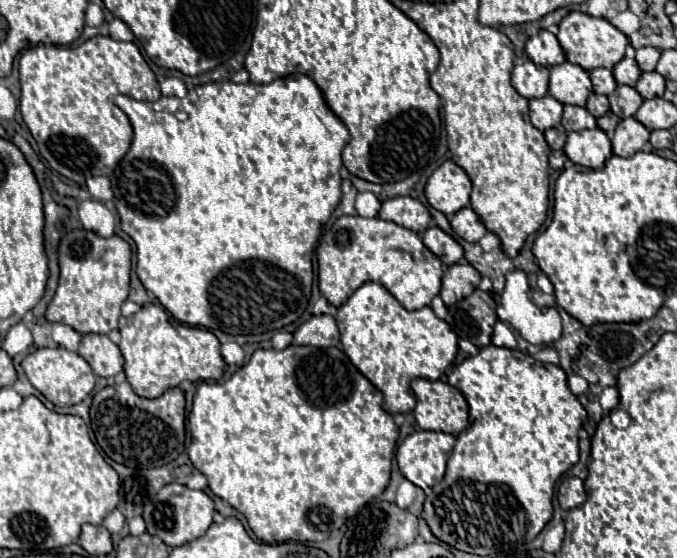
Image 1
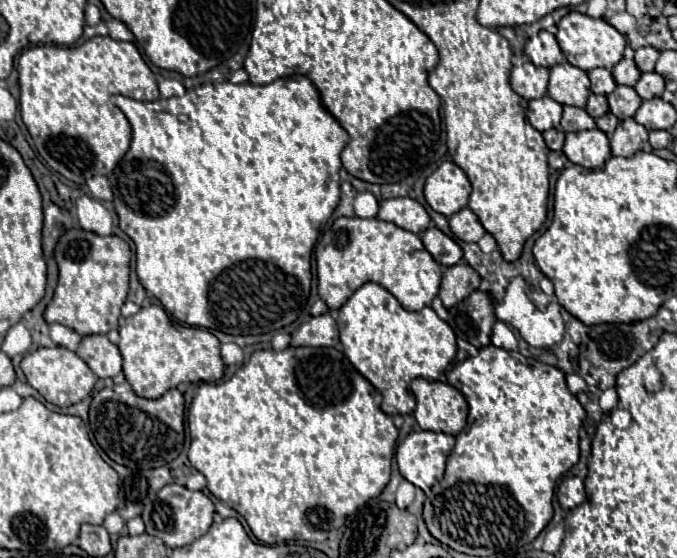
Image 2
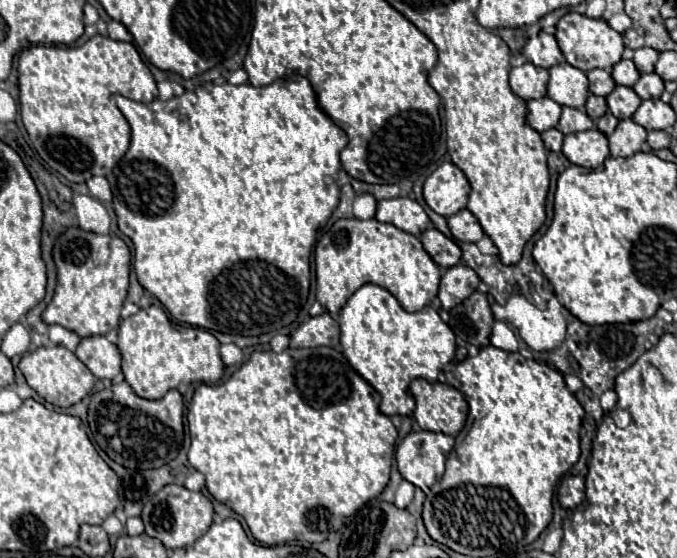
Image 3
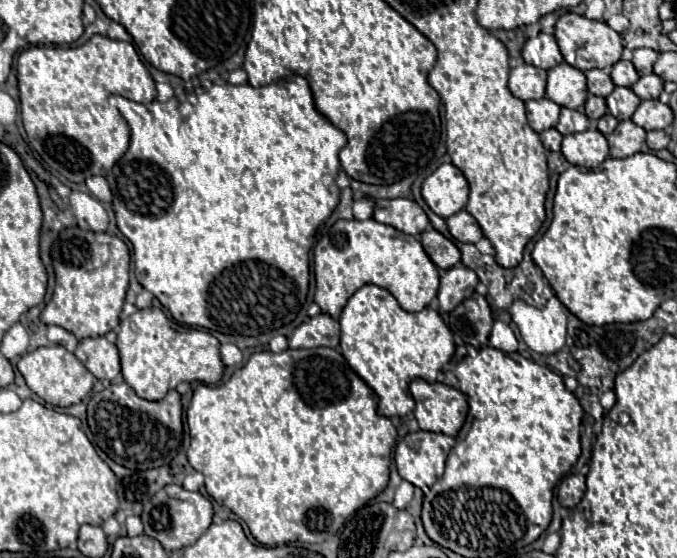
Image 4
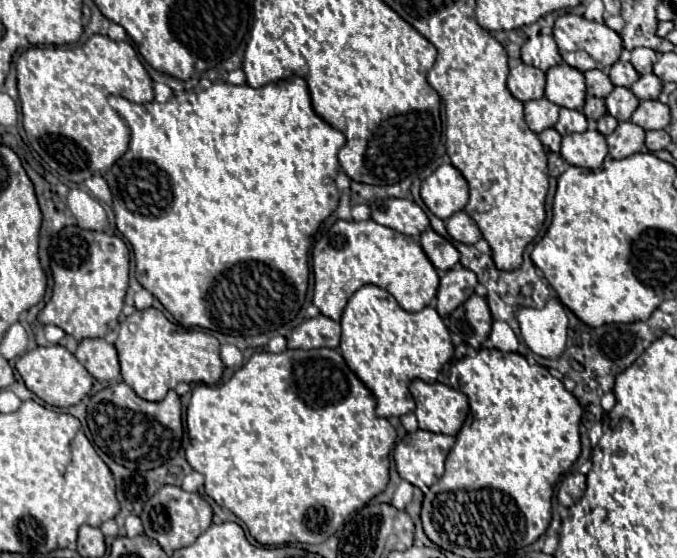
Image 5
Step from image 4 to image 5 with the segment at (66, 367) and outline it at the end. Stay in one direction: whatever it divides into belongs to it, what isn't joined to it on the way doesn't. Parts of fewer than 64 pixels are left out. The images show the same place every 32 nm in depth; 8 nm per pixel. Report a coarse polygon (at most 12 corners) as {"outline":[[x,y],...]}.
{"outline":[[64,346],[34,348],[16,370],[46,404],[78,404],[92,374]]}

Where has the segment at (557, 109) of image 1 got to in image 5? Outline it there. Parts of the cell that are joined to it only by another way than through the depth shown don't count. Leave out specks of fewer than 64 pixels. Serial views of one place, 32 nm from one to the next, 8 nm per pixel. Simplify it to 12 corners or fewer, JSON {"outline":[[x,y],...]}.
{"outline":[[548,98],[524,104],[526,124],[534,132],[558,122],[558,106]]}

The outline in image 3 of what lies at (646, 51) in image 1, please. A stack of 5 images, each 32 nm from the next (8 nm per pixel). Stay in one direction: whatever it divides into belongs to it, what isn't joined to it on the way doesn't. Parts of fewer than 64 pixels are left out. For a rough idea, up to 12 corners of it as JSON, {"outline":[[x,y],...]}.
{"outline":[[638,48],[634,64],[640,74],[654,72],[658,54],[654,48]]}

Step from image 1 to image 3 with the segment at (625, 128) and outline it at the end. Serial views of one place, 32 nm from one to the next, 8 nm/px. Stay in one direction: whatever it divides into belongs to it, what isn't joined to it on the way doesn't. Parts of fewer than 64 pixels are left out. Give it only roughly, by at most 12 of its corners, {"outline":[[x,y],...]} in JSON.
{"outline":[[632,118],[620,120],[610,140],[612,156],[642,150],[648,132]]}

